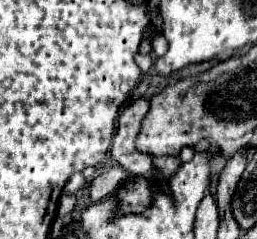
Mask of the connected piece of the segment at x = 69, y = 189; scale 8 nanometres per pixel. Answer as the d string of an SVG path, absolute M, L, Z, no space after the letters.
M74 173L74 175L68 179L68 183L66 183L66 187L64 187L64 193L78 193L78 191L84 191L84 189L86 189L86 185L84 185L82 173Z

